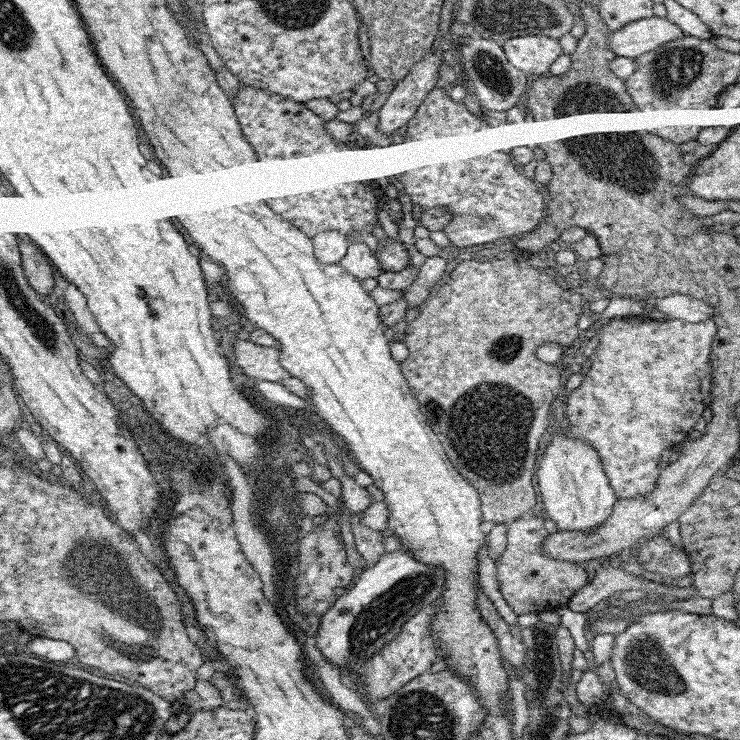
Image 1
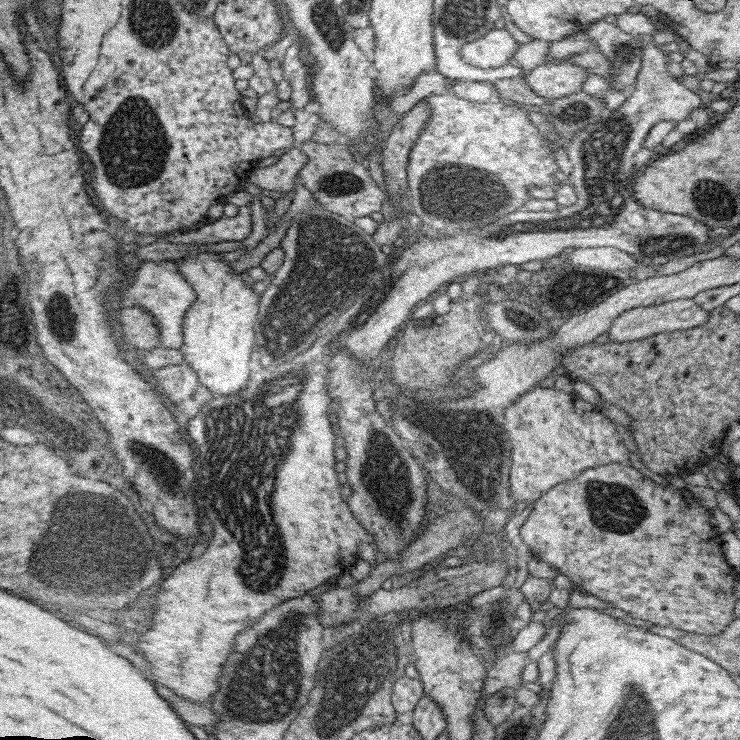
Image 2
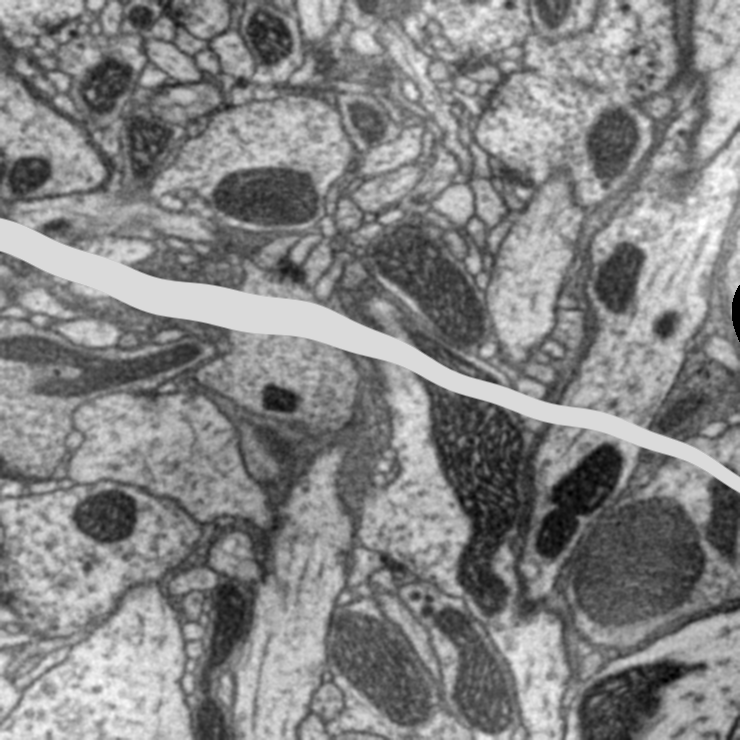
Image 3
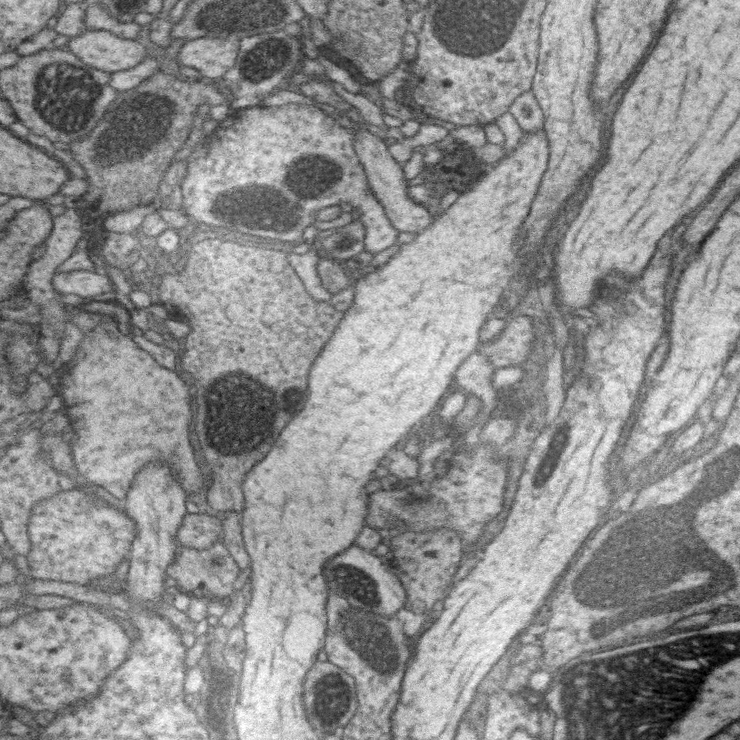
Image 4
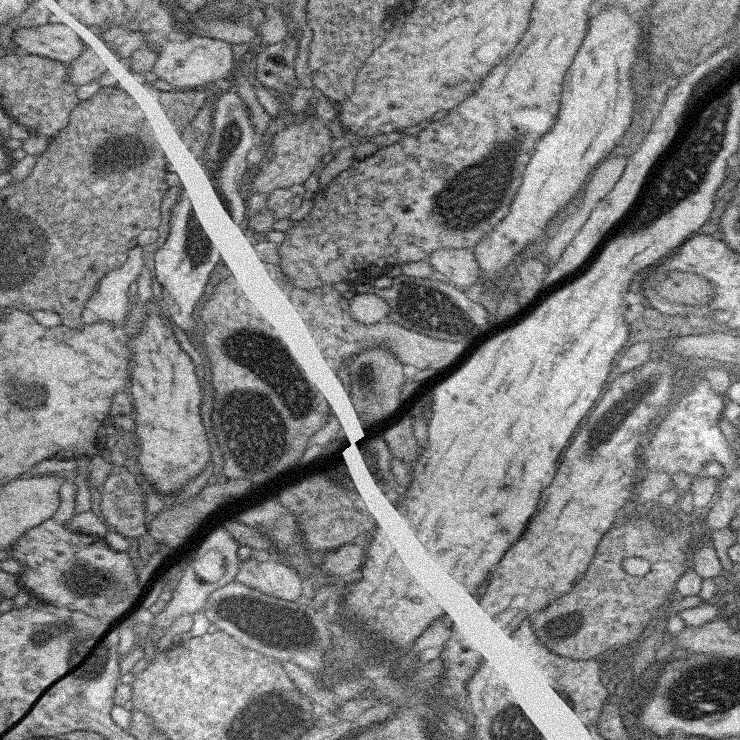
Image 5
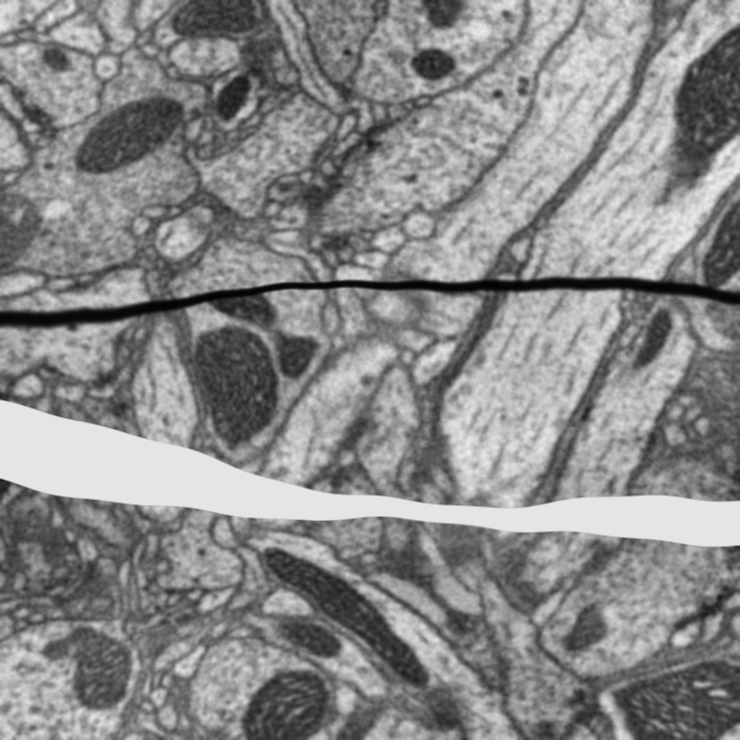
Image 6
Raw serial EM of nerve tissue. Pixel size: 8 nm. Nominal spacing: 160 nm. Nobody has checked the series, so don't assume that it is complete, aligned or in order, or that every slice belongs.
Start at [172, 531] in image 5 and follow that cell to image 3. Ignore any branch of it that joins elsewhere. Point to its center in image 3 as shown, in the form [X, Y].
[200, 578]

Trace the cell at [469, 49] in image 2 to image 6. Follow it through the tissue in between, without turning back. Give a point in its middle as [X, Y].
[205, 57]

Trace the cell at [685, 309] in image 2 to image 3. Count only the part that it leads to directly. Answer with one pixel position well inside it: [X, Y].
[90, 334]

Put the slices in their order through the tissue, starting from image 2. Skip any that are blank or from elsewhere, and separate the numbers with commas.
2, 3, 4, 1, 6, 5

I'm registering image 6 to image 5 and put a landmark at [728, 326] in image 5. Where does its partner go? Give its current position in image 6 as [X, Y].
[710, 314]

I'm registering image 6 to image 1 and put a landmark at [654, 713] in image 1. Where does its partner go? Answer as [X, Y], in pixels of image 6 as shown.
[94, 723]

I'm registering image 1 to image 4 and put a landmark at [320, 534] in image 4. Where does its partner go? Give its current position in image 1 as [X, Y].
[415, 552]

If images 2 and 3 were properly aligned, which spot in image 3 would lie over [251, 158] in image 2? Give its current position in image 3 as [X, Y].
[489, 145]

